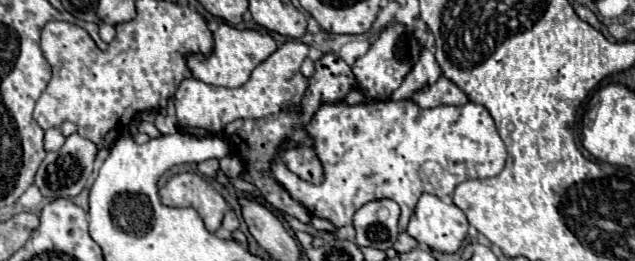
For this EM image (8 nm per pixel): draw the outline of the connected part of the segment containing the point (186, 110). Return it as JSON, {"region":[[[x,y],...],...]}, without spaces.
{"region":[[[288,41],[280,45],[264,63],[260,63],[246,85],[238,89],[224,91],[224,87],[206,85],[198,79],[184,79],[180,89],[176,89],[176,119],[182,133],[192,133],[194,137],[220,135],[222,129],[236,119],[258,119],[282,109],[300,111],[300,101],[304,89],[308,89],[308,79],[300,73],[300,65],[308,55],[308,45],[300,41]]]}

